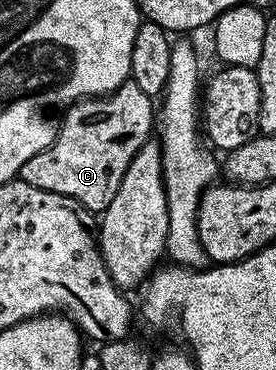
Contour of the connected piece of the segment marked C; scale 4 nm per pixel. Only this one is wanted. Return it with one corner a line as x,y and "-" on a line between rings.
130,80
111,94
88,96
67,107
51,145
33,160
25,160
18,177
33,188
69,196
88,212
101,212
117,196
129,160
152,137
156,118
152,98

